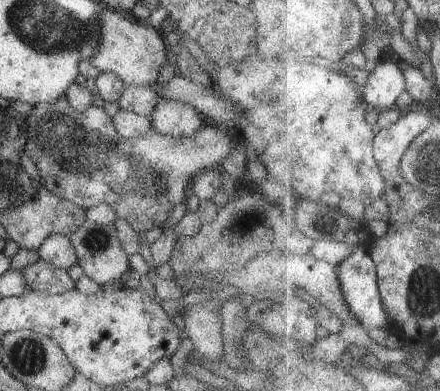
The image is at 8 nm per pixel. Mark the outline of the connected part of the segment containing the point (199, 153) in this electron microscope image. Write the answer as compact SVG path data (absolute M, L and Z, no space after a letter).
M58 97L54 103L40 103L32 106L30 113L25 115L26 143L24 151L30 161L36 165L38 175L44 188L52 195L70 201L81 209L87 210L104 203L112 208L116 218L126 221L132 230L143 235L154 227L161 228L168 213L176 204L184 203L187 185L200 171L220 168L222 161L228 157L230 149L234 149L234 136L241 134L224 124L205 122L200 131L190 137L176 139L170 135L157 133L153 128L136 139L122 139L112 124L111 118L100 107L91 104L82 113L76 113L66 97Z

